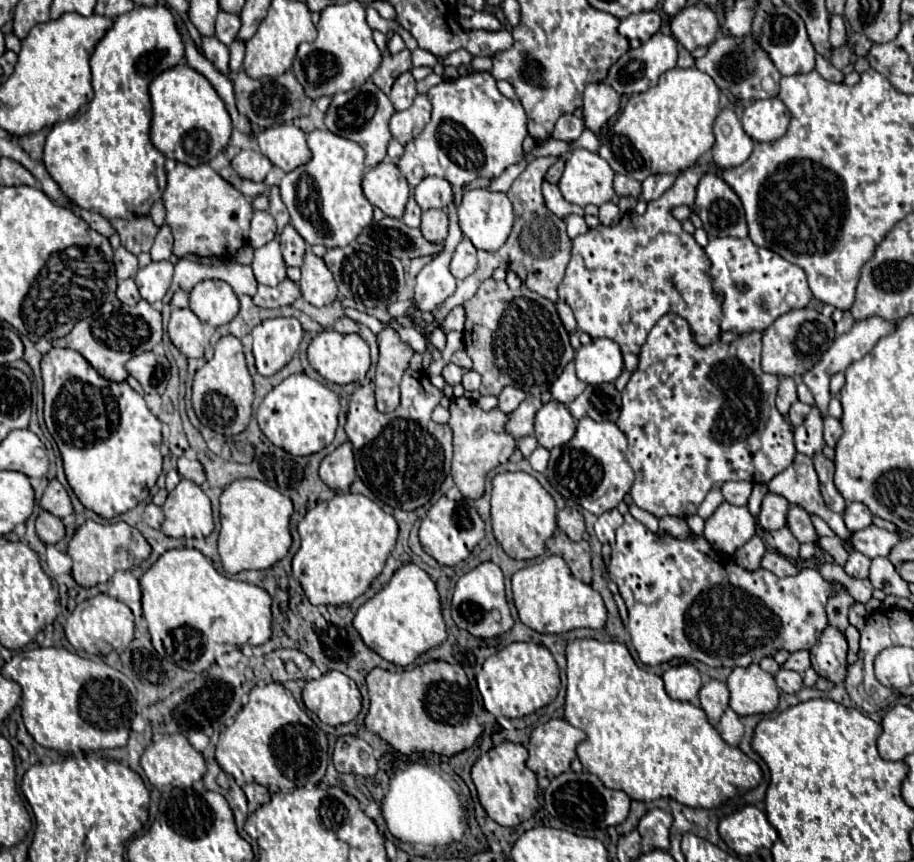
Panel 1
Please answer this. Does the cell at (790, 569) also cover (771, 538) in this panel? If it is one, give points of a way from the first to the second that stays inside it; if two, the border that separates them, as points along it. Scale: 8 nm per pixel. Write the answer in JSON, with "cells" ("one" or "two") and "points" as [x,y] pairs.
{"cells":"two","points":[[768,549],[772,548],[774,551],[780,553],[780,555],[783,555],[784,557],[787,557],[789,560],[796,562]]}

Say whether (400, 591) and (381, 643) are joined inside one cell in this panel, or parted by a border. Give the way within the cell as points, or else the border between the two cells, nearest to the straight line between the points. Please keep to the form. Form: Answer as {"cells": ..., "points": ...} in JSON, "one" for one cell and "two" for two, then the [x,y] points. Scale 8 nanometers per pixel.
{"cells":"one","points":[[380,624]]}

